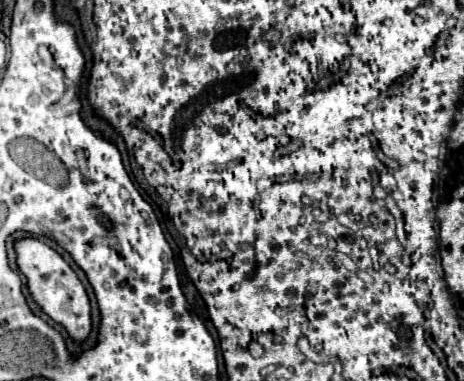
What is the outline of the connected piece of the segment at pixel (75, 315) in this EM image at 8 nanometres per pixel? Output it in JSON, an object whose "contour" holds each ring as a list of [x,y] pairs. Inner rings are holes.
{"contour":[[[22,237],[14,241],[14,251],[16,251],[16,265],[20,273],[28,281],[28,291],[34,299],[34,303],[58,325],[66,329],[70,339],[74,343],[84,343],[92,331],[92,305],[88,299],[88,293],[74,273],[74,269],[64,261],[64,257],[46,245],[38,237]]]}

